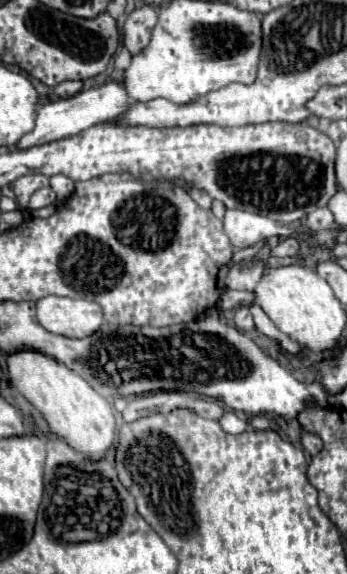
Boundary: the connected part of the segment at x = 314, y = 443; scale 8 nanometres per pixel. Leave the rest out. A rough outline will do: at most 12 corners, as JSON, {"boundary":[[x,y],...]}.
{"boundary":[[300,433],[300,443],[310,455],[322,449],[316,435]]}

